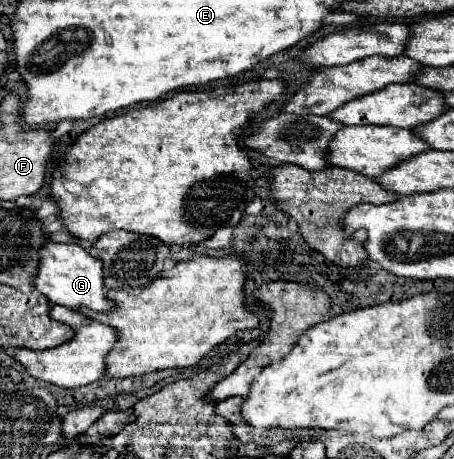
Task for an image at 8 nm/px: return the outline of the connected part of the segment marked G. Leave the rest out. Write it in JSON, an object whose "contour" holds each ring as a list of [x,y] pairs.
{"contour":[[[77,242],[43,244],[43,248],[39,252],[39,272],[35,274],[33,284],[43,296],[47,296],[47,300],[51,300],[53,304],[59,304],[59,306],[67,306],[67,308],[83,306],[83,308],[91,308],[95,312],[105,312],[105,310],[115,308],[115,304],[105,298],[101,260],[93,258]]]}

